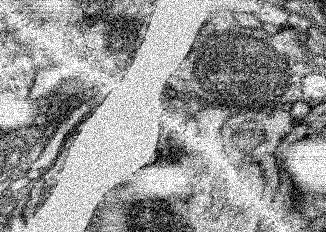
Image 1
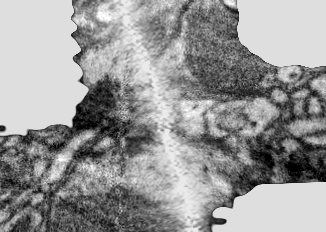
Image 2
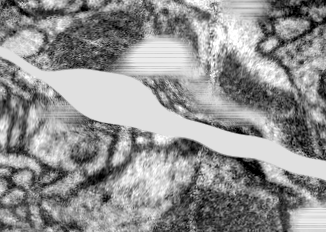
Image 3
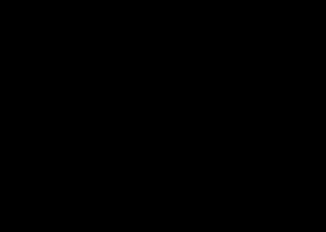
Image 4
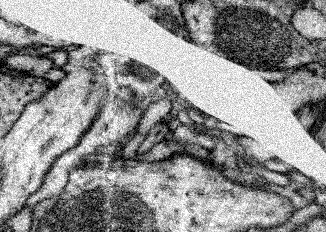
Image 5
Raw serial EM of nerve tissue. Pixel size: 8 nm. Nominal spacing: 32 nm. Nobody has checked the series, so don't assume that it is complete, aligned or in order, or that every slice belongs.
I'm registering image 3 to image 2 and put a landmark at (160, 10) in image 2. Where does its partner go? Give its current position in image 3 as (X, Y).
(170, 9)

